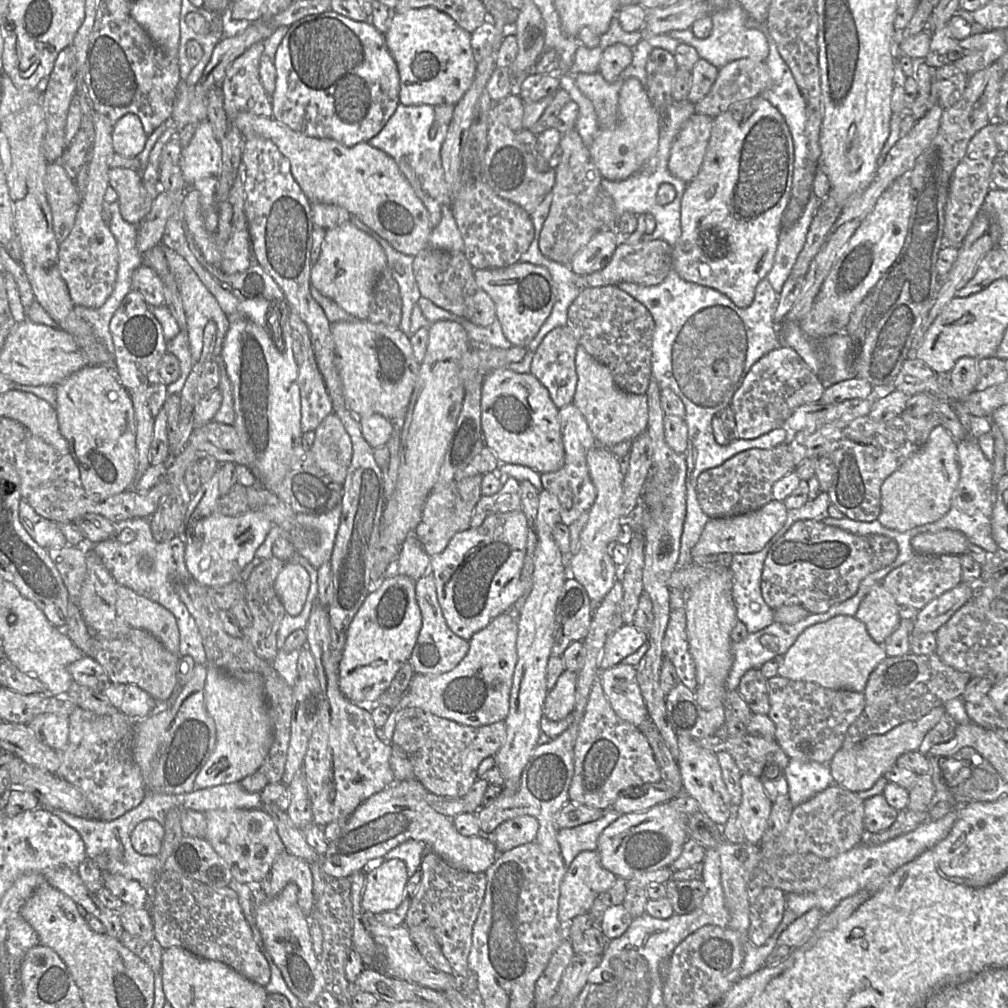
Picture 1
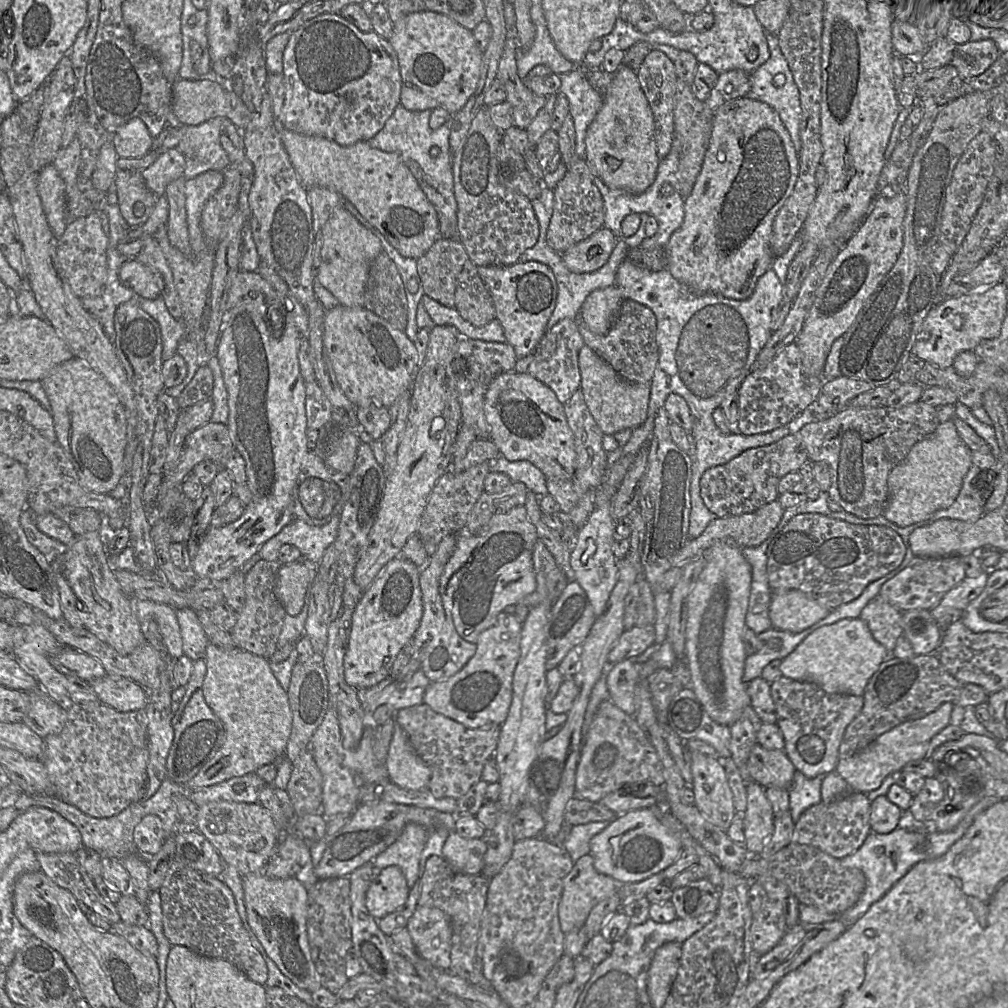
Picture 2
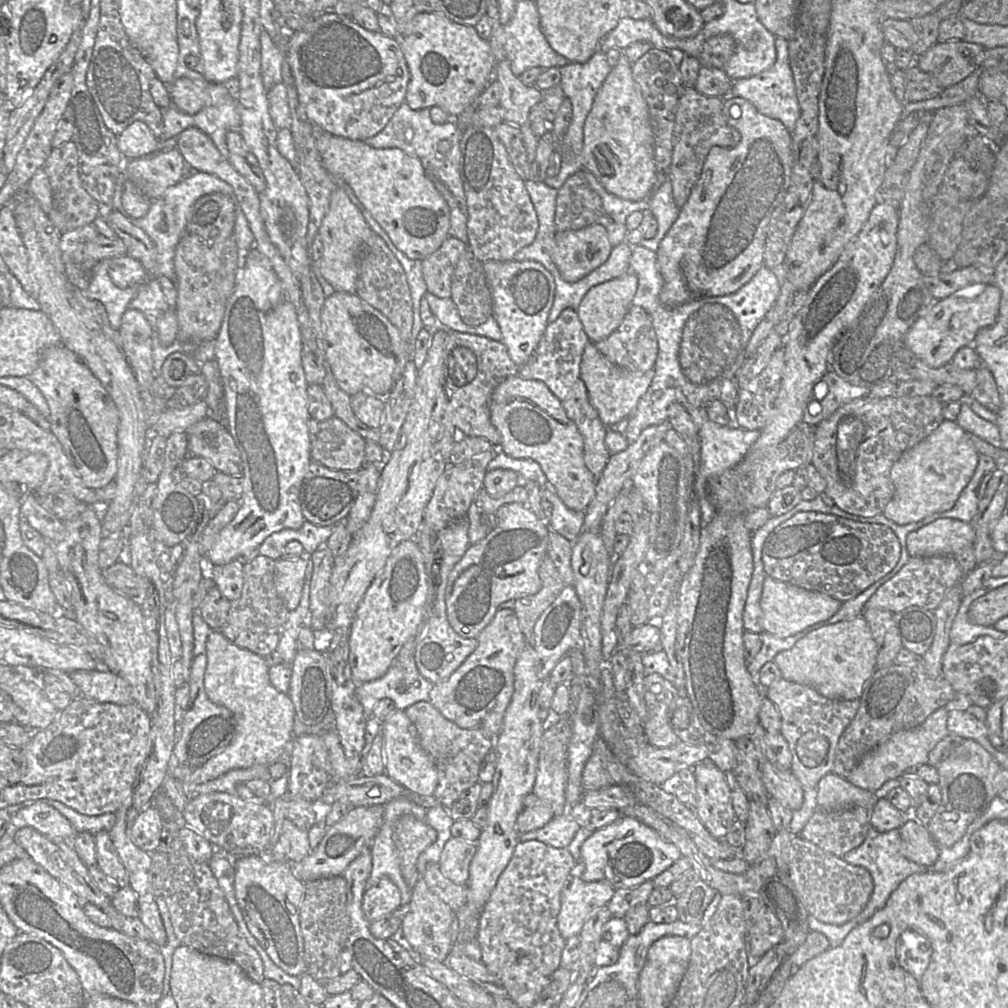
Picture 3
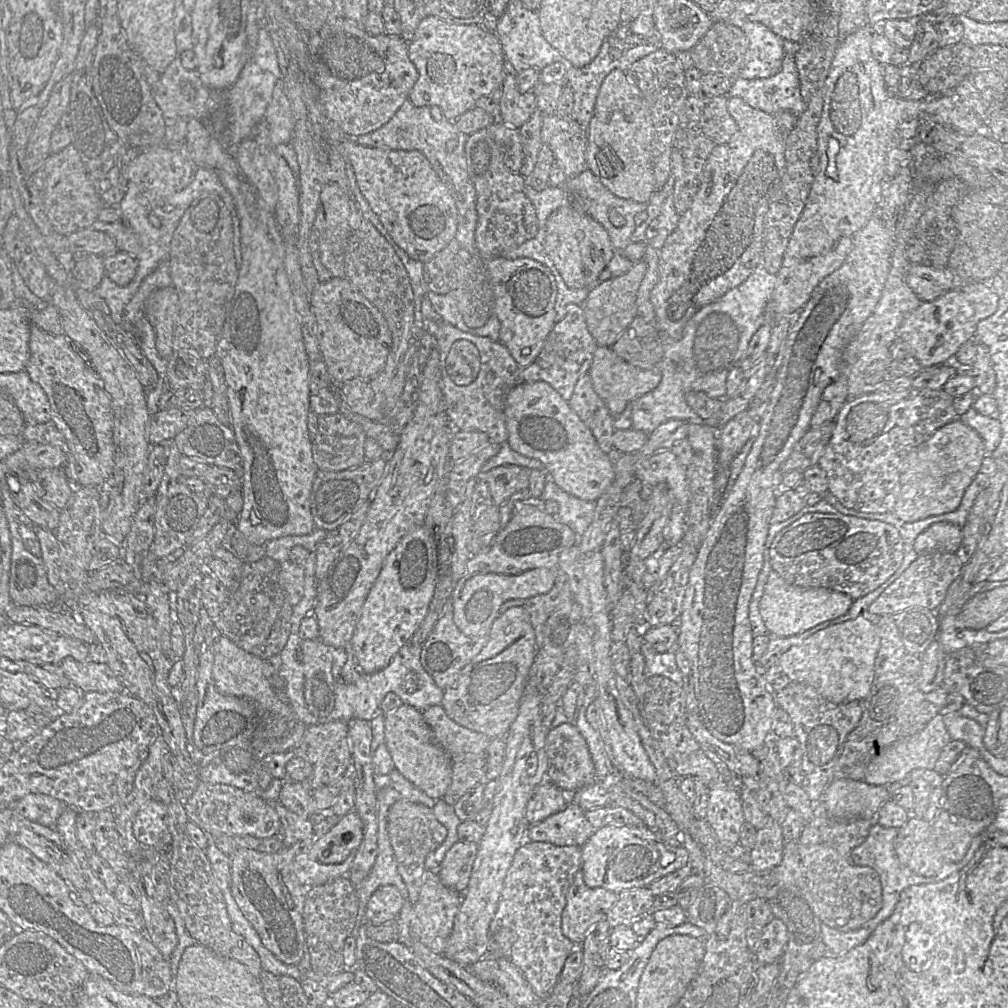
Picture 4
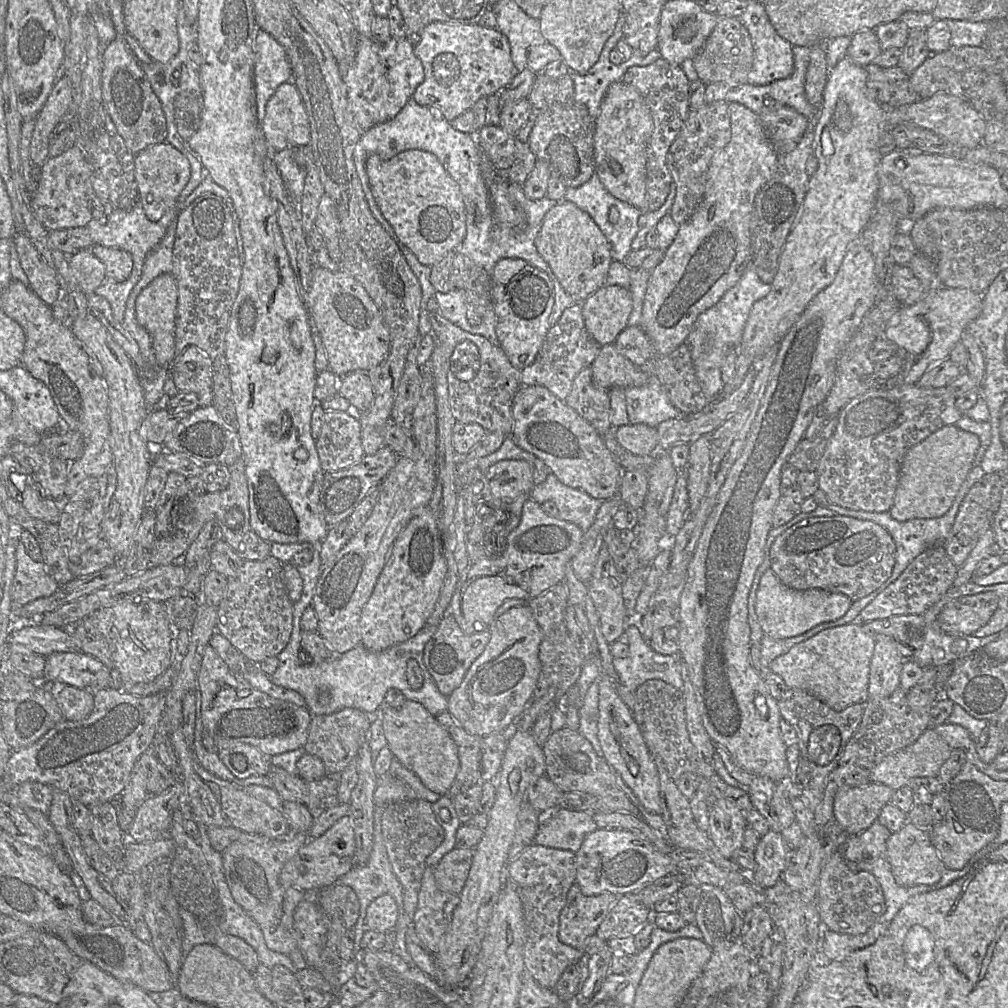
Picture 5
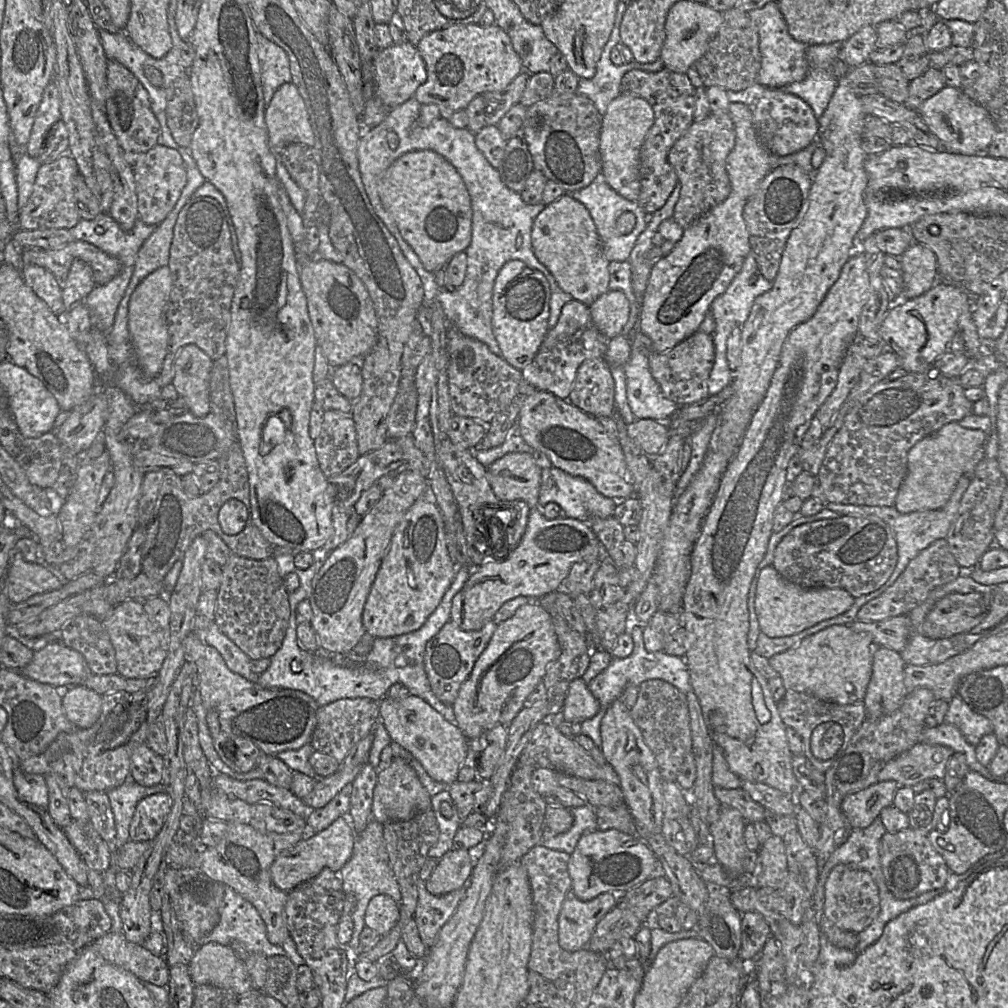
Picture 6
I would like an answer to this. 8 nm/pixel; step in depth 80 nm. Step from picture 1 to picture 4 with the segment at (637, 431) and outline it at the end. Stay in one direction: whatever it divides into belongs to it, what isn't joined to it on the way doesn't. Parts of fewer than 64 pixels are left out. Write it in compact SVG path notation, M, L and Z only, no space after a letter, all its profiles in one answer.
M597 345L589 369L593 388L613 417L620 415L638 397L652 391L661 380L658 365L649 368L634 366L620 358L611 347Z

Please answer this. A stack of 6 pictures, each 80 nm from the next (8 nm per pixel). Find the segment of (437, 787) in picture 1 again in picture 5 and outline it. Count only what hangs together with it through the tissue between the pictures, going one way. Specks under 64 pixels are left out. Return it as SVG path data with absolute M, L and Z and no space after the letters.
M447 711L442 712L435 718L450 734L458 749L460 766L455 780L447 793L452 800L456 795L483 783L480 768L482 737L467 733L453 720Z

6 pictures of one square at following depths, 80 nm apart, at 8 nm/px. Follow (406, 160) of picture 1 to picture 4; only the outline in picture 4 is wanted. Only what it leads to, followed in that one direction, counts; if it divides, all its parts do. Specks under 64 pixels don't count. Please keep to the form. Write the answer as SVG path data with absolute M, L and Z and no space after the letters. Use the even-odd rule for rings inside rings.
M407 99L388 123L371 133L357 136L354 140L364 147L404 151L417 150L424 154L438 177L450 190L455 201L458 212L455 239L462 249L479 256L475 243L475 229L478 219L476 191L468 174L465 157L465 143L468 136L459 131L454 121L436 121L431 116L429 107L417 107ZM449 140L457 142L453 151L448 151L446 148Z

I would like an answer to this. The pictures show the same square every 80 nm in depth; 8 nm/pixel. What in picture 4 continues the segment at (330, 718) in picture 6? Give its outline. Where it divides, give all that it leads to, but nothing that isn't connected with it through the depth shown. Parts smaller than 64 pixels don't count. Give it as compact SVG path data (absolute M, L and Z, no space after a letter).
M344 721L317 723L307 726L300 744L293 749L295 757L302 758L313 767L312 774L301 783L310 791L327 785L349 773L352 755L348 743L348 724Z

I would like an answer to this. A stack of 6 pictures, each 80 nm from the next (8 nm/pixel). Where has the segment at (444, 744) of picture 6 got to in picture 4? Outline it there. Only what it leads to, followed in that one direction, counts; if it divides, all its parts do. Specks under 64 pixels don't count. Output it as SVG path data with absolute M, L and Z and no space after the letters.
M402 704L384 715L384 744L393 761L393 769L400 772L415 787L434 800L442 799L452 781L452 764L448 753L436 742L425 722L422 711Z

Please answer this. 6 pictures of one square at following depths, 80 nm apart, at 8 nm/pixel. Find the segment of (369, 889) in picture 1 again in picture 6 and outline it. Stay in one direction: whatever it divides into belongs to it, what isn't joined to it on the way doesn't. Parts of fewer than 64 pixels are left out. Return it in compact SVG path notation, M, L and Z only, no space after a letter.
M381 894L370 900L365 913L365 926L384 936L399 919L399 905L389 895Z

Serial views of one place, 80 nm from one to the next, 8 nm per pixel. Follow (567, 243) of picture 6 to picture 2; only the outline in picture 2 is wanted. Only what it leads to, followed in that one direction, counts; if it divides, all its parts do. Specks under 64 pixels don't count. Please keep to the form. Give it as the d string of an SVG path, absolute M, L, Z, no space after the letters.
M602 227L585 240L570 247L562 254L562 259L571 272L594 272L608 261L619 239L621 238L617 238L611 230Z

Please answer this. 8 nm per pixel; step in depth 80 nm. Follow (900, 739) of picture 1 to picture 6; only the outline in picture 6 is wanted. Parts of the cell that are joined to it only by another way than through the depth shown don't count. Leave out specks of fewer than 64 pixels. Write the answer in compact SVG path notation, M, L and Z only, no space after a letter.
M918 742L908 751L890 760L878 774L878 781L895 781L913 787L927 779L941 779L954 751L943 745Z

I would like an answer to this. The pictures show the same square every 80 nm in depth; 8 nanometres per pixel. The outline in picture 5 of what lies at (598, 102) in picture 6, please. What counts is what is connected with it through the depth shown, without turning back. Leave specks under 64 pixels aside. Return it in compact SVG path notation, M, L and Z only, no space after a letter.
M656 48L647 55L633 53L629 59L616 65L610 61L610 50L602 49L598 61L585 75L570 72L574 82L575 102L584 105L590 116L596 119L600 114L603 98L613 83L622 81L630 67L647 66L661 57Z

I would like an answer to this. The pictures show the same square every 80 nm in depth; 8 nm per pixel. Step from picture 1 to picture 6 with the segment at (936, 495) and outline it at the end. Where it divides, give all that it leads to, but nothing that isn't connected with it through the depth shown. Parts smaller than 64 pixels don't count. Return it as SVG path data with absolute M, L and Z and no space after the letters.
M957 422L948 423L918 441L908 452L907 474L897 493L894 507L902 514L942 508L964 475L967 463L983 442L984 433L981 430L967 429Z

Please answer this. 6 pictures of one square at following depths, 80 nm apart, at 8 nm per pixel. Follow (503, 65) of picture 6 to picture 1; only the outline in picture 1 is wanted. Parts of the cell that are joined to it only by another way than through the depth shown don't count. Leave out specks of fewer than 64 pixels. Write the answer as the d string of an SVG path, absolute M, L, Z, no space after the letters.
M432 6L394 12L385 40L399 70L400 103L405 106L455 106L476 75L471 34L447 13Z

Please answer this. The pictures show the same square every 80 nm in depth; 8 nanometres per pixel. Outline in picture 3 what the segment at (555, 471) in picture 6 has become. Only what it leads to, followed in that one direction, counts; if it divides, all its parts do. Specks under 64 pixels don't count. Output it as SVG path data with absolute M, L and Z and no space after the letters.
M551 486L541 489L541 497L553 504L549 529L574 542L583 531L585 511L569 509Z

